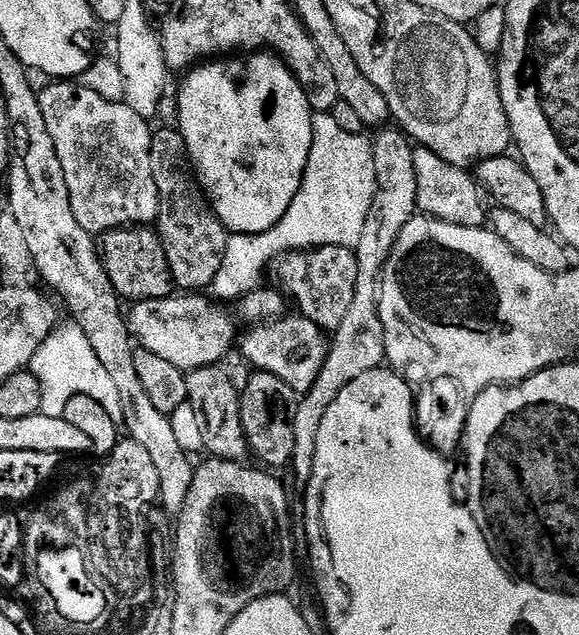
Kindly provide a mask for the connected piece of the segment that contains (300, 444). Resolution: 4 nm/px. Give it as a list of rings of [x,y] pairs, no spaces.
[[[387,126],[374,133],[371,149],[375,167],[375,197],[369,218],[365,218],[365,230],[361,230],[361,238],[353,249],[359,263],[353,302],[341,326],[334,329],[330,337],[327,357],[315,384],[308,392],[302,393],[300,400],[303,401],[300,404],[298,401],[293,408],[295,445],[290,467],[295,468],[296,474],[303,478],[310,477],[313,470],[317,430],[321,430],[321,418],[325,418],[325,410],[329,410],[333,398],[337,398],[337,394],[341,394],[343,387],[353,382],[353,378],[361,378],[361,374],[384,363],[387,351],[383,345],[383,327],[379,317],[379,278],[393,246],[399,241],[401,230],[417,212],[417,182],[413,174],[415,148],[412,141],[398,127]]]

